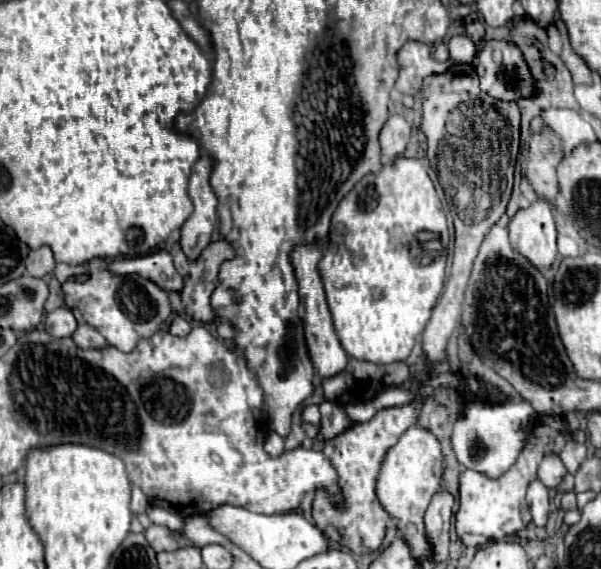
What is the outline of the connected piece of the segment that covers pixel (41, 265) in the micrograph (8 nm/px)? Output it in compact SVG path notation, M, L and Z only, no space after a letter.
M42 246L38 250L30 250L26 260L26 270L34 278L42 278L46 274L52 274L54 270L54 256L48 246Z

